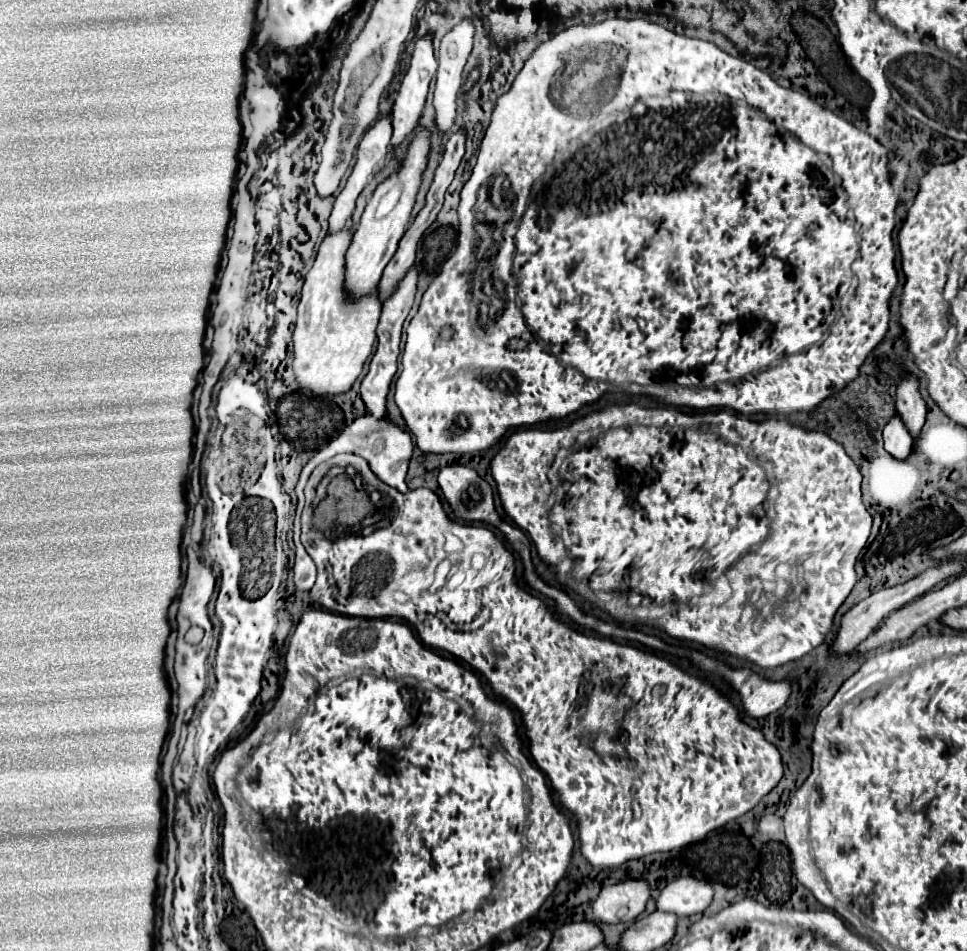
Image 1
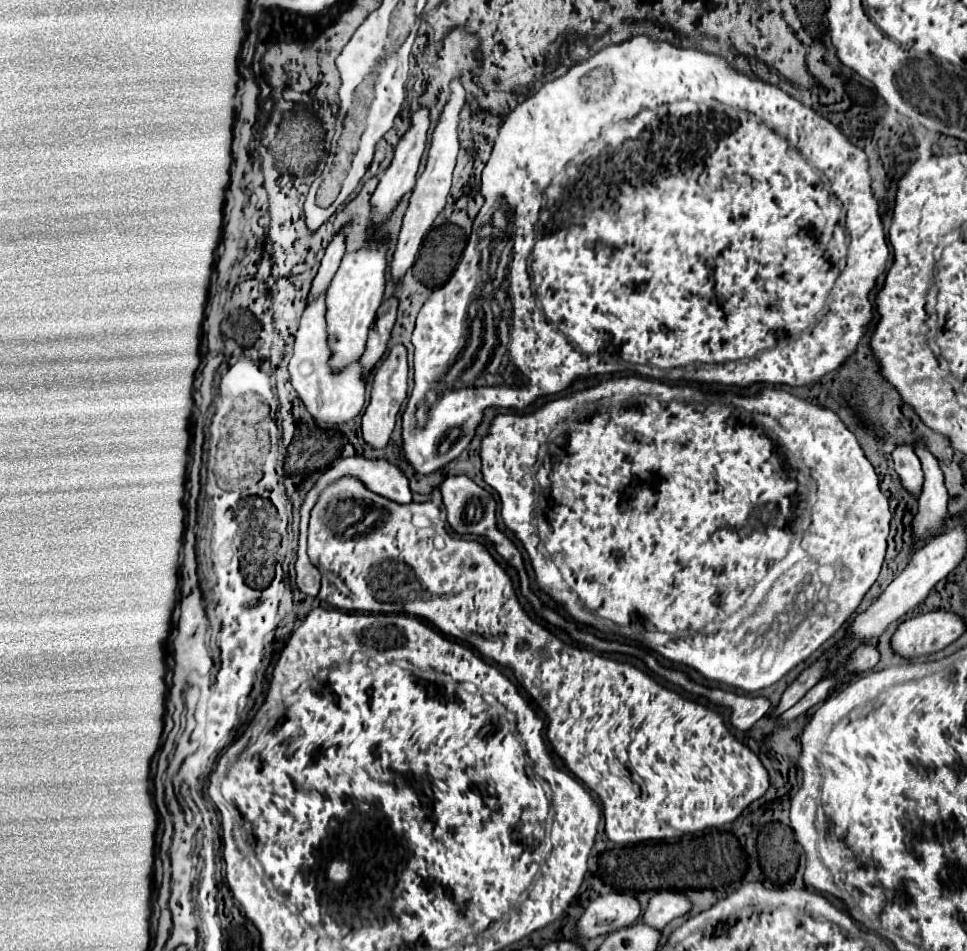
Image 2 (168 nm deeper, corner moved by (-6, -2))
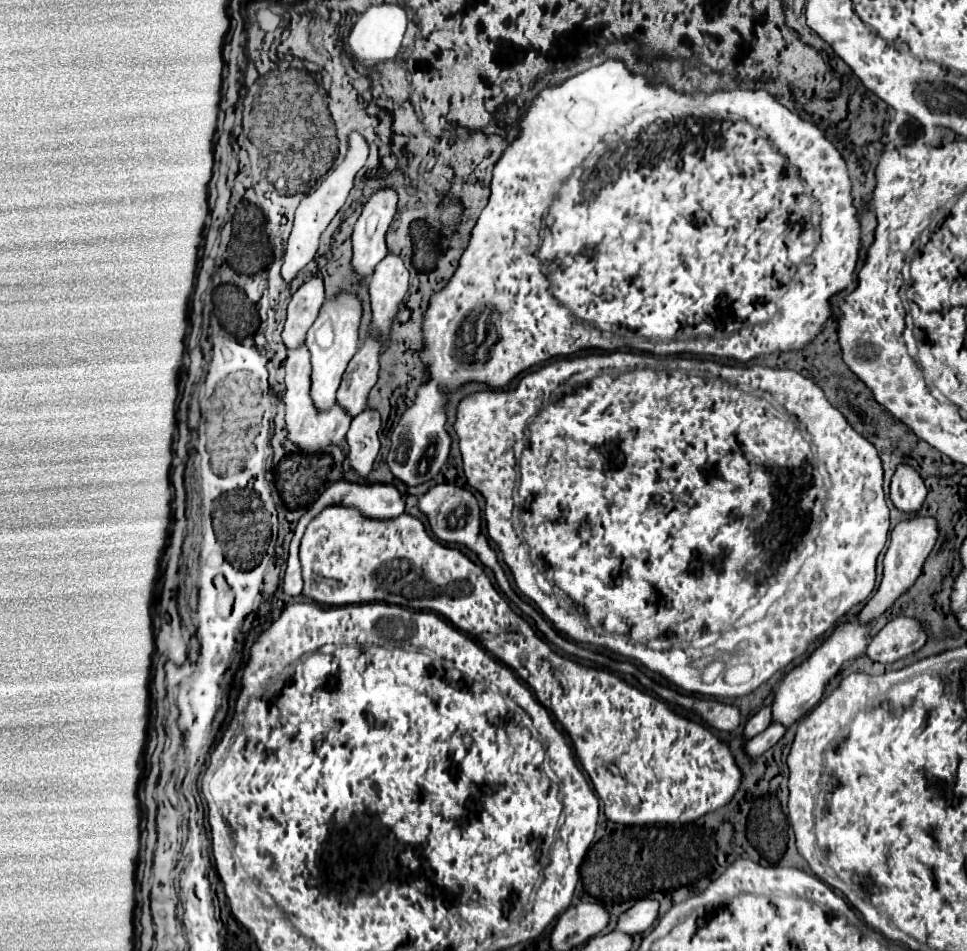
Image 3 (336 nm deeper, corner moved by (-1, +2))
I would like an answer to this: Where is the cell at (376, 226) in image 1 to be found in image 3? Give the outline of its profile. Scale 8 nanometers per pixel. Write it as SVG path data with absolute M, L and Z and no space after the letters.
M340 291L326 299L320 307L318 319L306 333L306 345L312 353L312 389L310 395L318 409L328 409L336 403L336 391L348 361L358 349L358 329L362 321L362 299L356 293Z

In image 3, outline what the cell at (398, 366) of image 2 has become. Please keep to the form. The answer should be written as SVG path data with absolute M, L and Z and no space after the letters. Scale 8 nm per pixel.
M364 409L352 419L346 441L350 445L348 457L350 465L360 473L360 477L368 477L372 463L380 451L378 431L380 431L380 413L374 409Z

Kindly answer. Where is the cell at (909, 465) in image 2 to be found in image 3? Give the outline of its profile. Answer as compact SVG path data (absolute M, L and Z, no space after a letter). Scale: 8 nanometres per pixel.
M906 463L898 465L896 473L892 475L890 499L900 511L906 513L916 513L922 507L926 499L926 485L914 467Z

